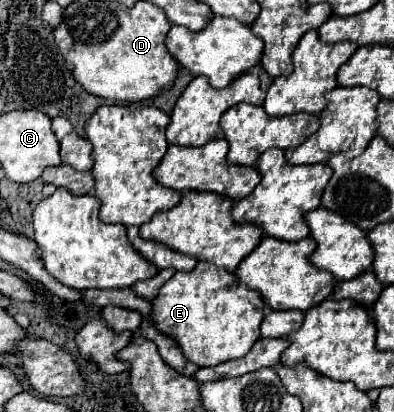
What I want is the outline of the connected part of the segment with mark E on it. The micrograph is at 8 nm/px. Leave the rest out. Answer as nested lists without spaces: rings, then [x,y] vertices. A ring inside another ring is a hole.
[[[198,262],[192,272],[176,272],[160,288],[160,294],[152,300],[150,320],[158,332],[168,336],[182,348],[188,362],[194,362],[198,366],[216,366],[220,362],[242,358],[254,346],[254,342],[260,338],[264,308],[266,306],[260,300],[260,294],[238,284],[230,272],[216,268],[212,262]]]

